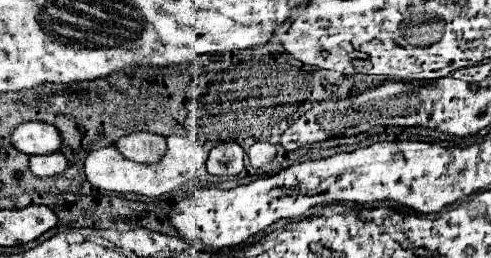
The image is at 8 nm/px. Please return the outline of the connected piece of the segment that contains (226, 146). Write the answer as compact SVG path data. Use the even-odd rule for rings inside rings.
M222 142L208 156L208 172L216 176L236 176L244 168L244 148L238 142Z

